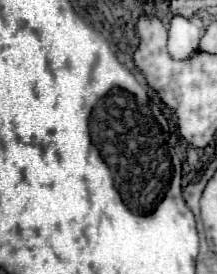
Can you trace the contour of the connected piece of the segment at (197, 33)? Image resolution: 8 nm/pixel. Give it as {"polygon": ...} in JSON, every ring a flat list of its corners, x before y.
{"polygon":[[175,16,169,26,169,56,173,60,189,60,197,54,201,42,201,28,183,16]]}

